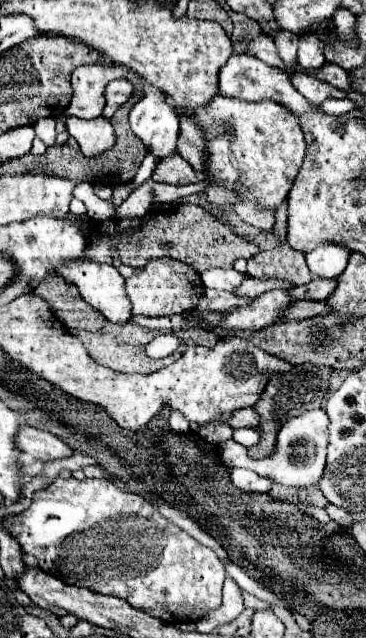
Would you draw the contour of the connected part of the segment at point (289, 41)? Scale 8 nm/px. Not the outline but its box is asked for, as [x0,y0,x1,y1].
[276,31,298,67]

